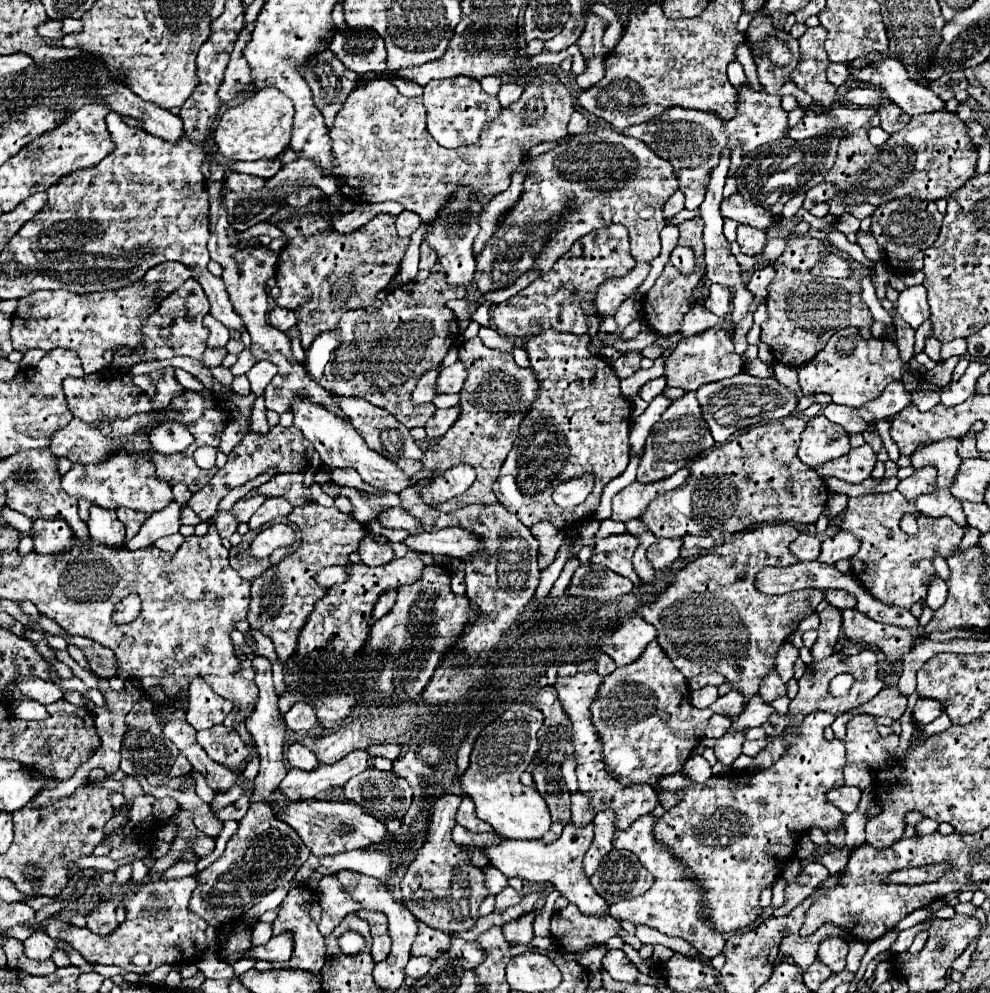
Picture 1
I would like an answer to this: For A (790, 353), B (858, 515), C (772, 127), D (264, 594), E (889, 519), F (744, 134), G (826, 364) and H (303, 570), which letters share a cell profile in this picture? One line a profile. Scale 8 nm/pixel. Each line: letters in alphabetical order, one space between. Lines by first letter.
A
B E
C F
D H
G

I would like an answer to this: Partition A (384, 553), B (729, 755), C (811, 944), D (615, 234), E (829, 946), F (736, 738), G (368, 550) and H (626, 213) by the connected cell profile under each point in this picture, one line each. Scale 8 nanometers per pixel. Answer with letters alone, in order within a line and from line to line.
A G
B F
C
D
E
H

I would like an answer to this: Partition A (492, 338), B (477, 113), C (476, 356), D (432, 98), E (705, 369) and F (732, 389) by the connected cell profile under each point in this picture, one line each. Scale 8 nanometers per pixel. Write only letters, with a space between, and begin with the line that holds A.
A
B D
C
E
F

